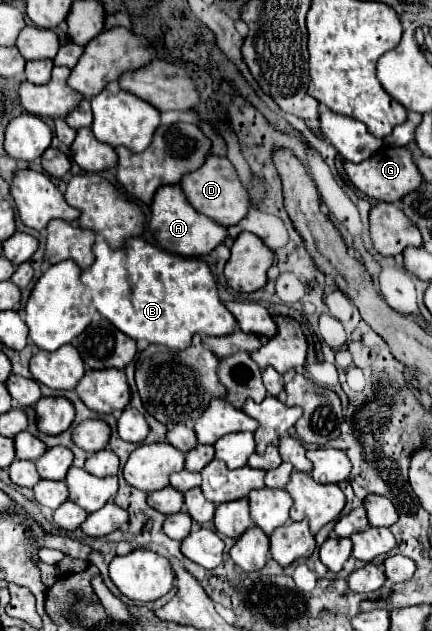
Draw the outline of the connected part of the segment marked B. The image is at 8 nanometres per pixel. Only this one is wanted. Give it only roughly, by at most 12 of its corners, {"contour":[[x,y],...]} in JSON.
{"contour":[[133,237],[93,245],[95,309],[171,349],[229,335],[203,259]]}

